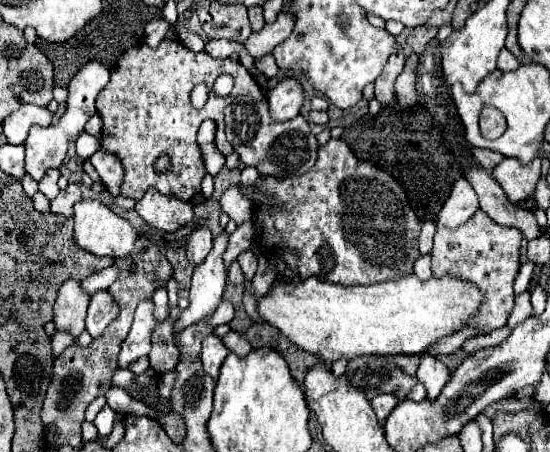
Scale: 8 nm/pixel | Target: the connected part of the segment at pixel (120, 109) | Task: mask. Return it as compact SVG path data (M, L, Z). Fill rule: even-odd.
M164 39L156 49L148 47L146 43L140 45L140 47L134 47L134 49L128 49L116 63L116 67L112 69L112 79L110 83L100 91L98 99L96 99L96 109L98 109L98 115L102 117L102 135L100 135L100 145L102 145L102 151L110 153L110 155L116 155L120 161L122 161L122 167L124 167L124 181L122 181L122 189L120 189L120 195L122 197L130 197L134 201L142 199L144 197L144 191L148 191L148 187L156 187L160 193L168 193L168 195L174 195L182 201L190 201L194 199L198 193L200 193L200 183L206 175L206 169L204 169L204 161L202 161L202 151L200 151L200 145L196 141L196 135L198 135L198 127L204 119L212 119L216 123L216 149L222 153L222 155L228 155L234 151L234 147L228 143L226 135L224 135L224 121L222 121L222 113L224 109L234 101L236 95L250 95L252 99L260 101L264 99L264 93L262 89L258 87L258 83L254 81L254 77L244 69L244 65L240 61L234 61L234 59L212 59L208 53L192 53L188 51L186 47L182 47L182 43L178 41L170 41L170 39ZM220 75L232 75L234 79L234 89L228 97L218 97L218 95L208 95L208 103L202 107L202 109L194 109L190 105L190 91L204 83L210 93L212 93L212 85L216 81L216 77ZM160 153L166 153L172 161L172 169L168 173L156 173L154 171L154 161L160 157Z

